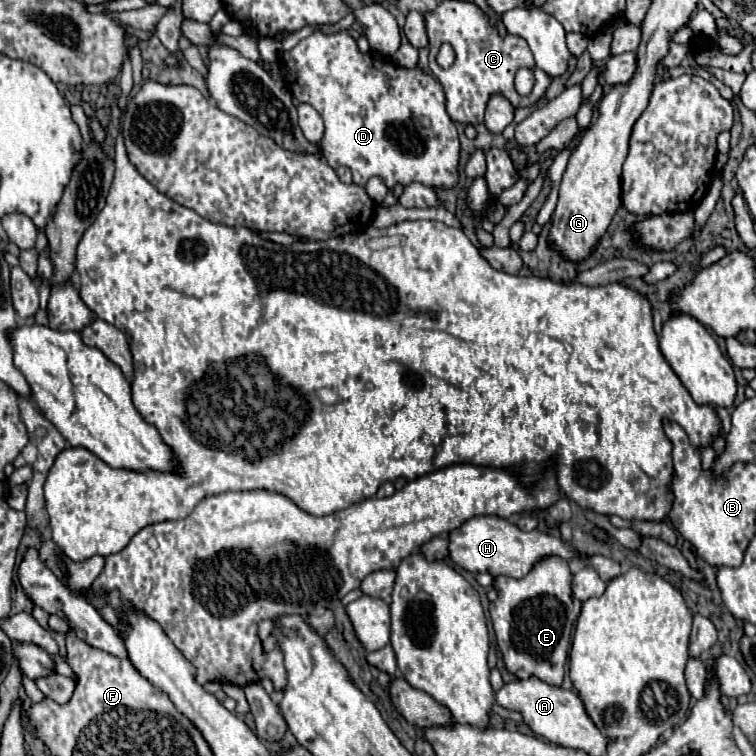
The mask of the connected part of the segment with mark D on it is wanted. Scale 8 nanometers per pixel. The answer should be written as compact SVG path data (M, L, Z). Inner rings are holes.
M314 32L300 40L292 50L282 52L284 82L288 84L294 98L306 102L318 110L324 120L324 138L320 150L324 160L332 166L346 166L352 172L354 184L366 186L372 176L380 176L392 190L396 184L408 186L420 182L430 188L454 188L458 184L458 162L460 162L460 140L454 122L446 112L444 88L434 76L426 74L420 66L402 68L378 52L362 54L356 40L348 32ZM308 68L316 68L308 76ZM374 68L374 76L364 72Z

